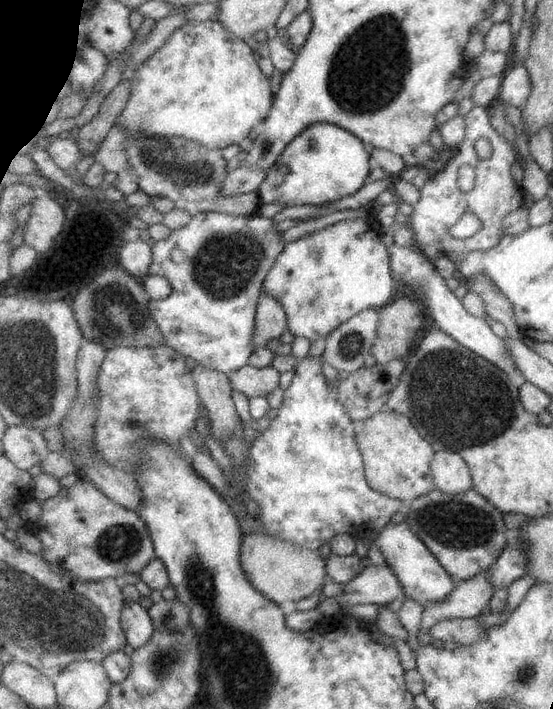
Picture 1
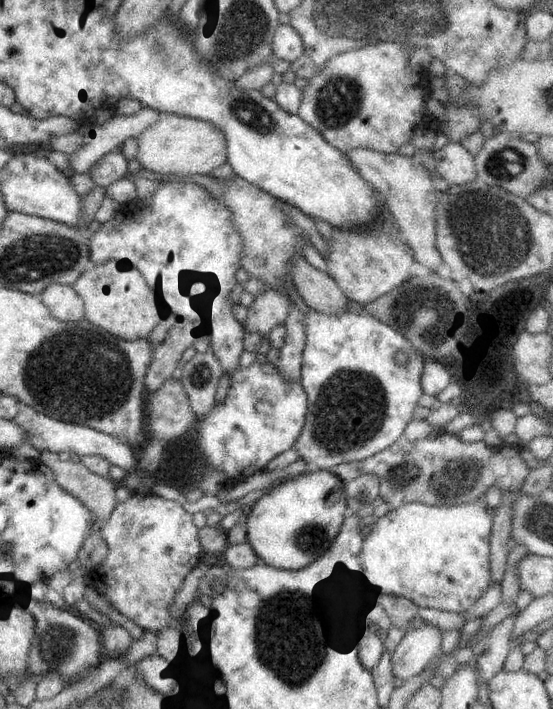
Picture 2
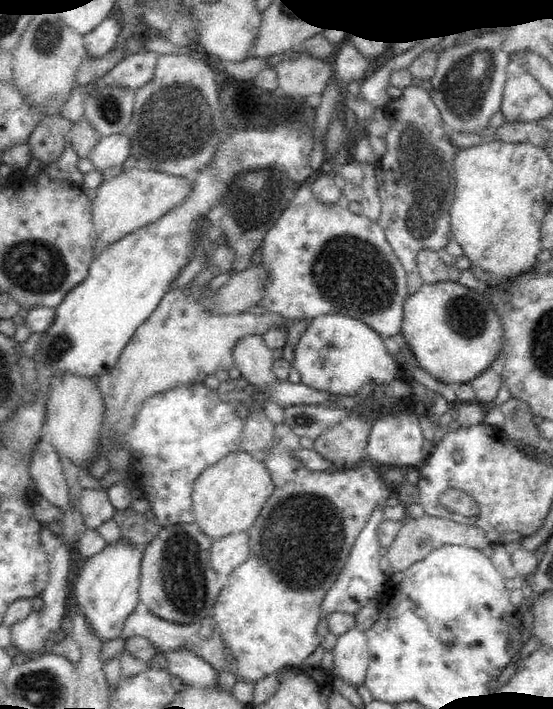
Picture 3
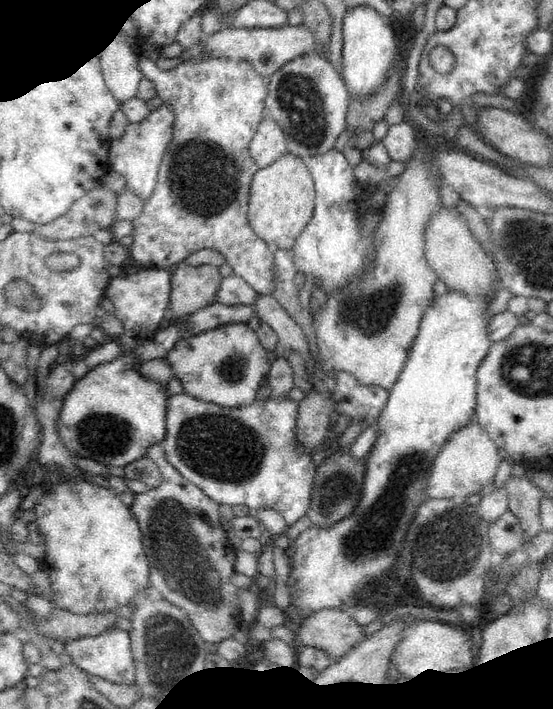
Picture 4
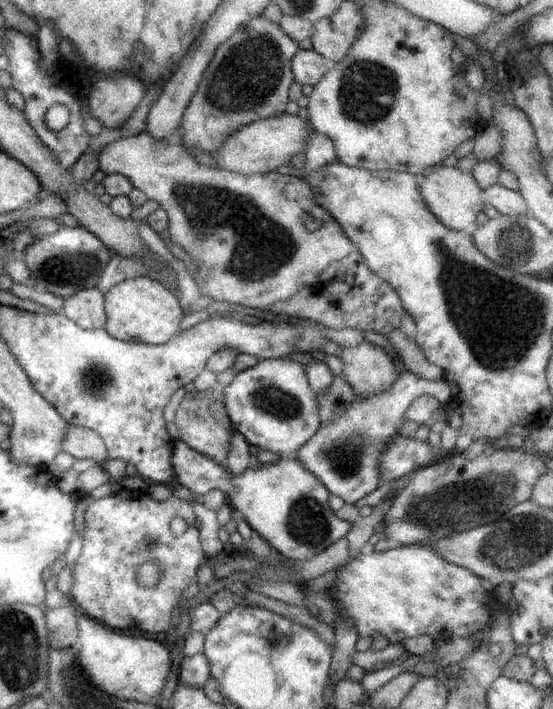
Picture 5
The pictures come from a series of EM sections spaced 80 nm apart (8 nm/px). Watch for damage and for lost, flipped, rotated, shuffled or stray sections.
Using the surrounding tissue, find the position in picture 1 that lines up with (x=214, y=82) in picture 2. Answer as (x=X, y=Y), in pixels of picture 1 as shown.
(x=215, y=618)

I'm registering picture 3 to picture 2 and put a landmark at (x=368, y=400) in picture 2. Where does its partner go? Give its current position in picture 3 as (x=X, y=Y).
(x=340, y=253)

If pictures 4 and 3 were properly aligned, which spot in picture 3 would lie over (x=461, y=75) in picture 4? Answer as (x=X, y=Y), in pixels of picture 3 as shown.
(x=16, y=557)

